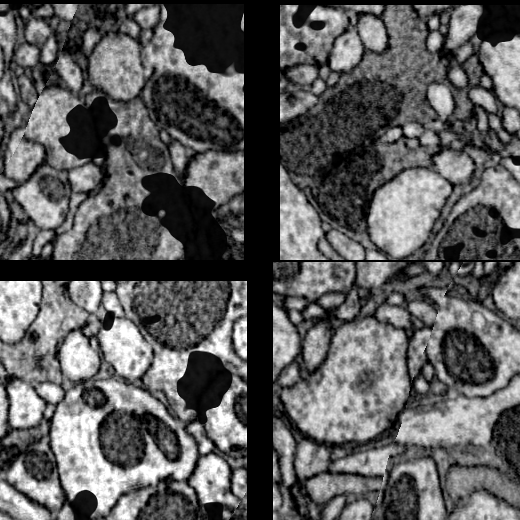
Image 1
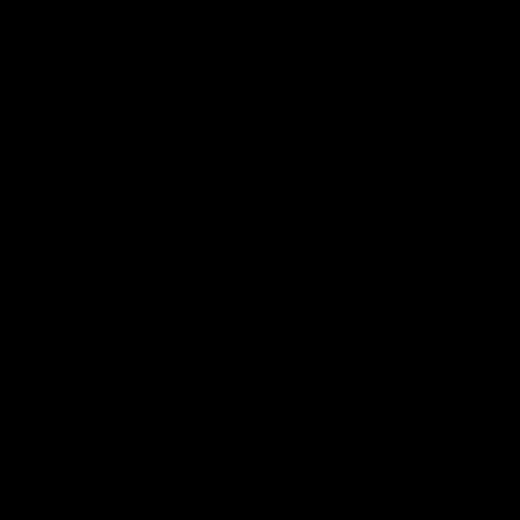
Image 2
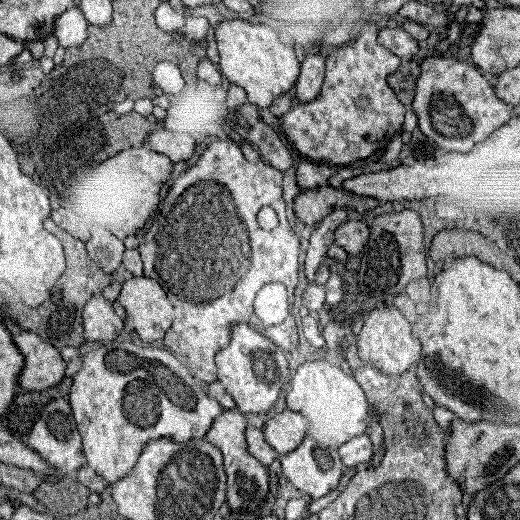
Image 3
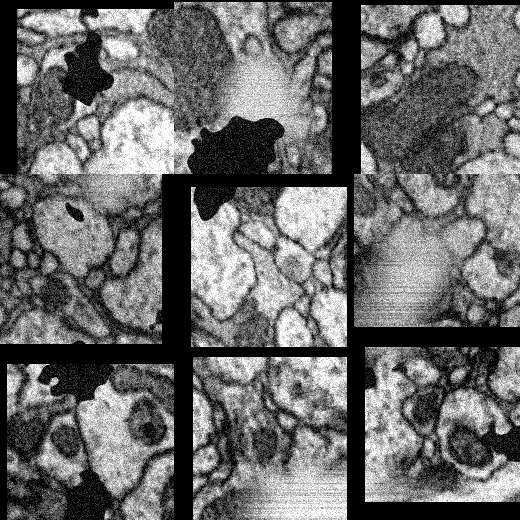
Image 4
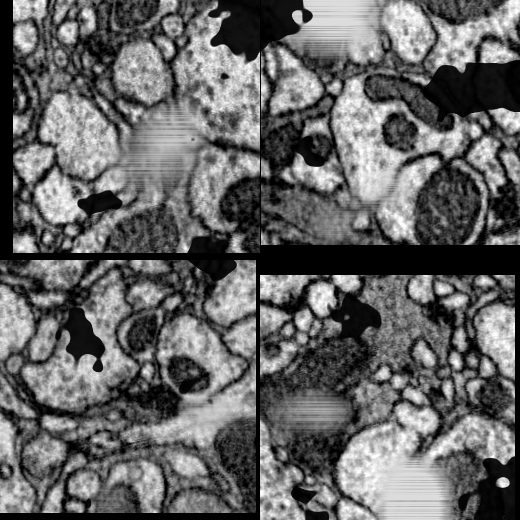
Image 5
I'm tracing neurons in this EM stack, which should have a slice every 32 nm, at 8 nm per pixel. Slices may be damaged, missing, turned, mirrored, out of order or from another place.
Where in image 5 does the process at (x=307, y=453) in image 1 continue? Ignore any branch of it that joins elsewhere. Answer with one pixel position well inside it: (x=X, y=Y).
(x=56, y=423)

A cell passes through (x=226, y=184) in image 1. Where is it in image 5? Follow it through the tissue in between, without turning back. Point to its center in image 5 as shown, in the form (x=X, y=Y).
(x=231, y=185)

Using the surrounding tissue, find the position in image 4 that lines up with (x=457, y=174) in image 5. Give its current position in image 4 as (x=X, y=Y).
(x=377, y=255)

